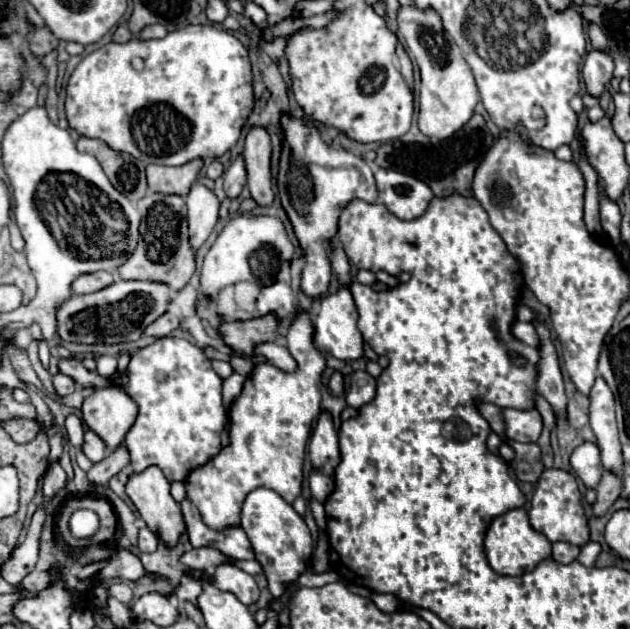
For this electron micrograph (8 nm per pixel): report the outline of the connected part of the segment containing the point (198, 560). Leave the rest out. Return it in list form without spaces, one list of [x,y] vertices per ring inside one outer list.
[[[201,547],[201,549],[191,549],[187,553],[181,555],[181,563],[189,569],[197,569],[197,571],[207,571],[211,567],[217,567],[221,563],[225,563],[229,557],[225,557],[223,553],[217,553],[217,549],[211,547]]]

